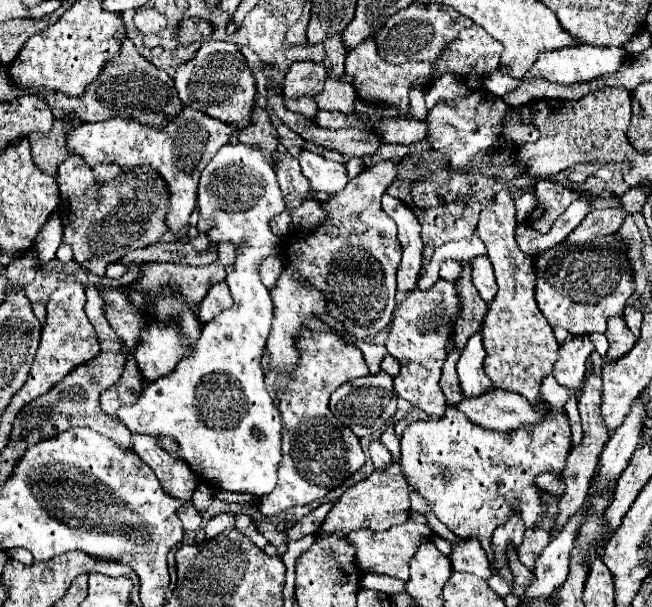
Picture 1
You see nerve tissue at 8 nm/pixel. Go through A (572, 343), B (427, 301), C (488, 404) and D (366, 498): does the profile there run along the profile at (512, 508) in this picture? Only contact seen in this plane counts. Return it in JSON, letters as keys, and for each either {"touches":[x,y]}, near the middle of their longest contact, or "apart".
{"A":{"touches":[565,385]},"B":{"touches":[440,416]},"C":{"touches":[513,429]},"D":{"touches":[403,474]}}

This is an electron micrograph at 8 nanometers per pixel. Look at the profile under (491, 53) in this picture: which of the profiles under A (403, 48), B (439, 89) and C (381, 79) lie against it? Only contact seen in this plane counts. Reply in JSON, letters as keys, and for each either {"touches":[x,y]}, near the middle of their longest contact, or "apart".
{"A":{"touches":[451,42]},"B":{"touches":[450,73]},"C":{"touches":[432,71]}}

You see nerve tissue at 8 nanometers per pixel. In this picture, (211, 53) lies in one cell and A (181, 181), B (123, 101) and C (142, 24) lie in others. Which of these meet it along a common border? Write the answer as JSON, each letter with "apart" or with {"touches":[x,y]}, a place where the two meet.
{"A":{"touches":[212,117]},"B":{"touches":[177,93]},"C":"apart"}

